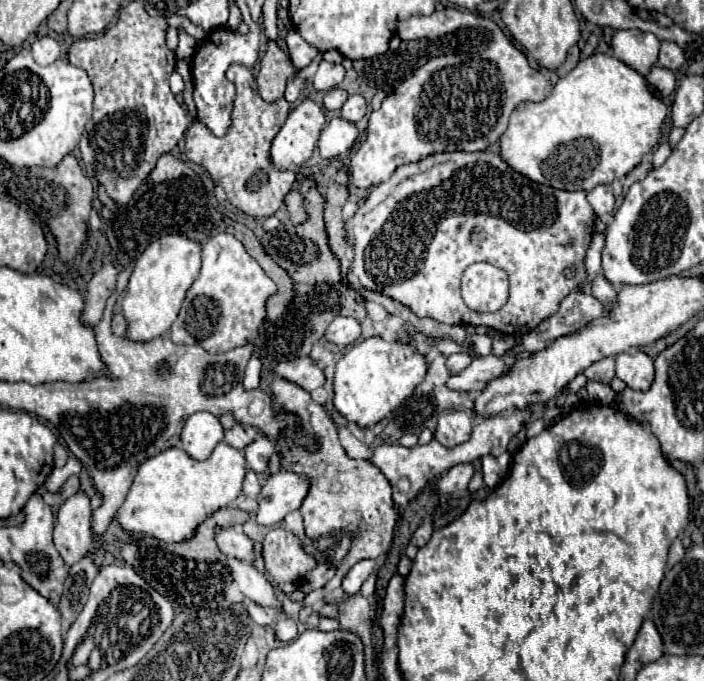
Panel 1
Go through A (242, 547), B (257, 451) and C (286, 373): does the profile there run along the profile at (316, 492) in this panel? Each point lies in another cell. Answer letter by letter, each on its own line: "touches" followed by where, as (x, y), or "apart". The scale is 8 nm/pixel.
A: apart
B: touches (273, 445)
C: touches (293, 383)

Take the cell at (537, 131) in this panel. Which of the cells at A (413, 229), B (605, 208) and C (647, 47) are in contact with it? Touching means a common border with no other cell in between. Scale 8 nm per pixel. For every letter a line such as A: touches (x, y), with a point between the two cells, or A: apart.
A: touches (535, 181)
B: touches (597, 185)
C: touches (628, 65)

